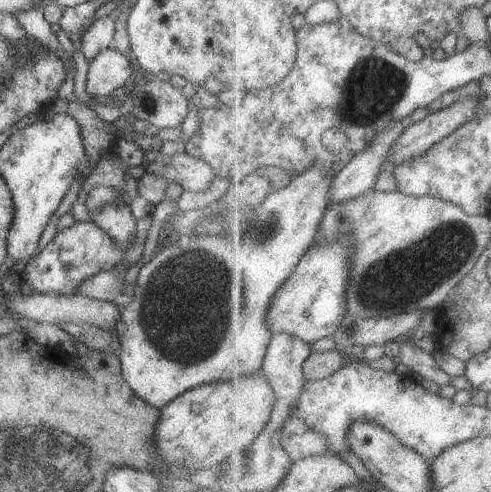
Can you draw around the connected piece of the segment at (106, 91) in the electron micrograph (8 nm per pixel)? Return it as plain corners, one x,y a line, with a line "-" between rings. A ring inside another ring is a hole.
105,49
90,64
86,78
86,92
93,99
108,97
117,89
123,88
135,67
130,60
116,49

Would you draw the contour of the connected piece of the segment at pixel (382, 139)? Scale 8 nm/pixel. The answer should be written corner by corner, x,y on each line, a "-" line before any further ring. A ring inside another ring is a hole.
396,121
339,173
331,191
330,209
332,204
358,199
375,188
378,176
385,168
385,161
406,130
401,121

